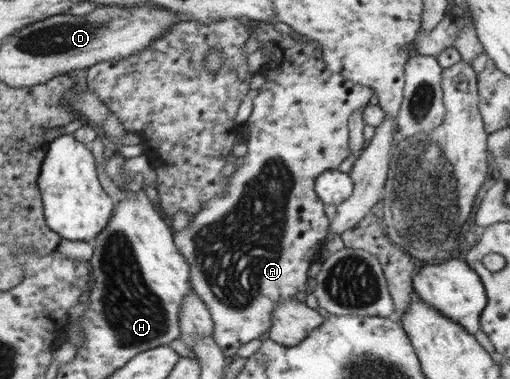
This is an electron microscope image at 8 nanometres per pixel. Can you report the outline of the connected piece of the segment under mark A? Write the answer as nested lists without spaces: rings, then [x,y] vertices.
[[[260,24],[256,29],[250,30],[250,35],[255,32],[259,35],[259,41],[262,41],[260,50],[265,51],[265,55],[269,55],[269,65],[265,69],[265,83],[259,89],[259,94],[253,98],[253,109],[247,119],[237,130],[236,134],[243,138],[246,142],[248,150],[244,155],[244,163],[237,166],[236,170],[229,176],[228,187],[226,191],[219,193],[217,197],[207,202],[199,213],[195,214],[187,227],[174,234],[174,244],[179,253],[187,260],[189,264],[189,272],[191,272],[191,286],[194,293],[205,303],[214,323],[213,337],[214,341],[219,345],[223,355],[229,359],[237,352],[241,352],[242,347],[265,337],[271,327],[273,311],[275,305],[293,299],[293,296],[299,291],[305,291],[307,287],[308,274],[311,264],[317,260],[320,253],[323,239],[328,235],[330,226],[329,219],[325,214],[325,204],[318,198],[314,190],[315,179],[325,170],[335,170],[350,155],[349,147],[349,126],[348,121],[354,111],[360,107],[368,105],[369,99],[373,97],[374,91],[365,85],[355,84],[343,78],[343,75],[335,74],[335,71],[327,71],[321,62],[322,51],[320,45],[306,37],[283,35],[283,32],[277,31],[271,24]]]

